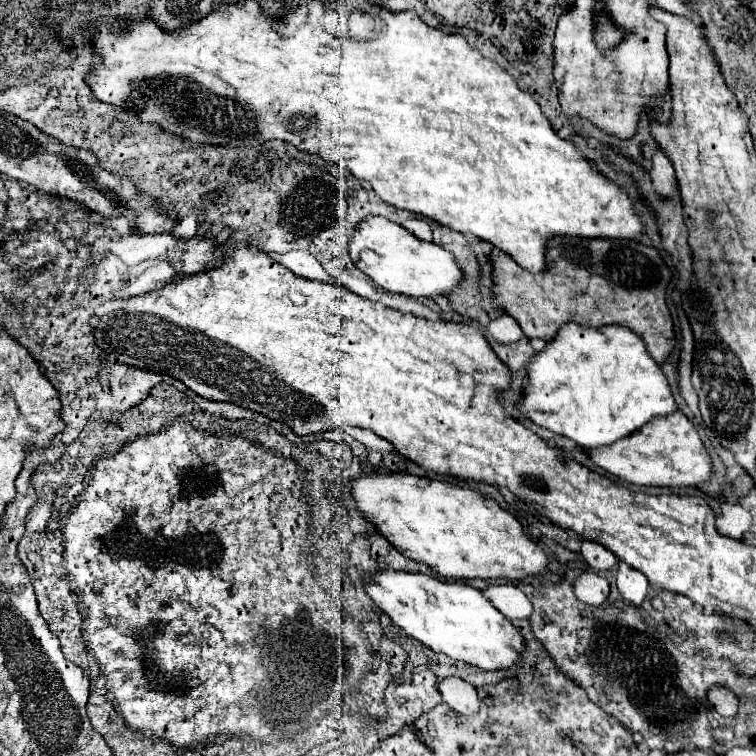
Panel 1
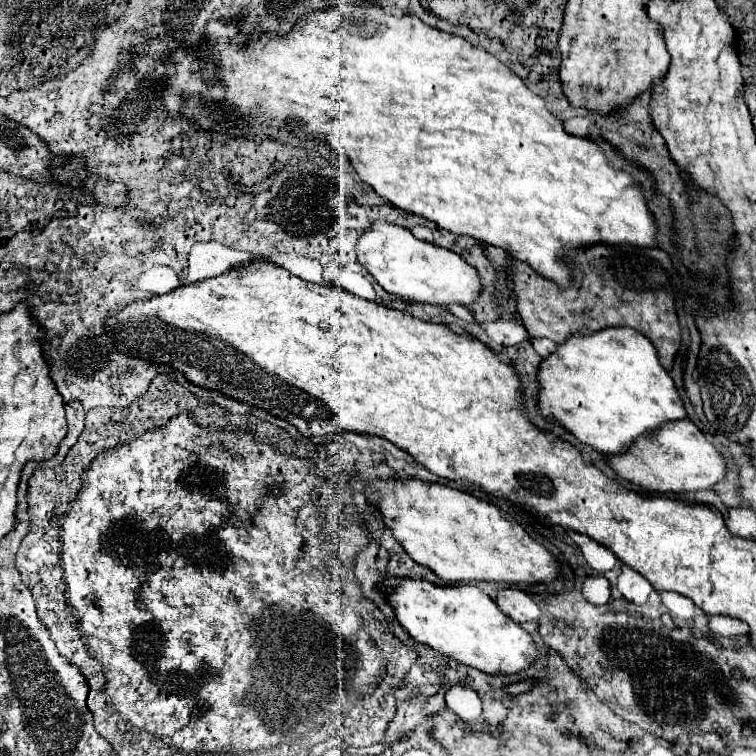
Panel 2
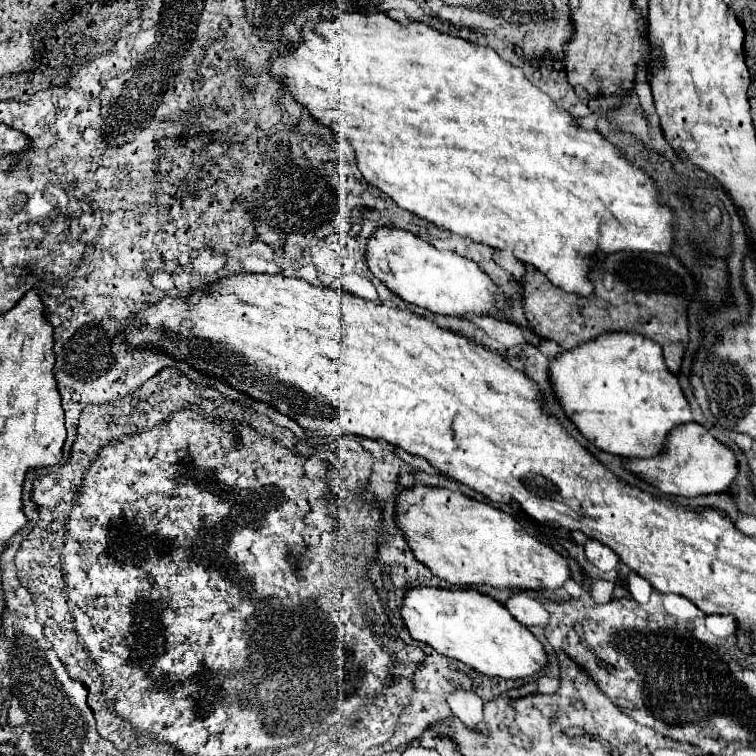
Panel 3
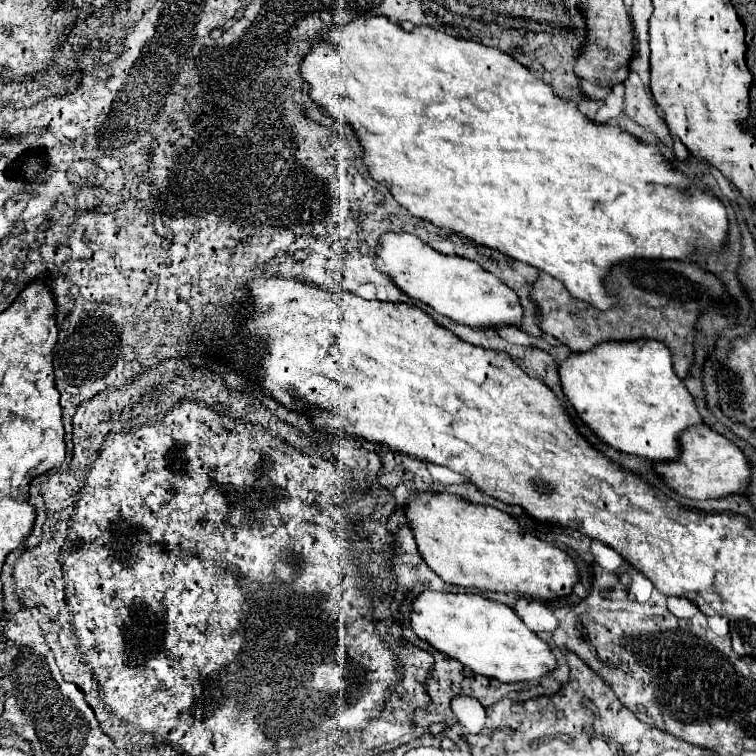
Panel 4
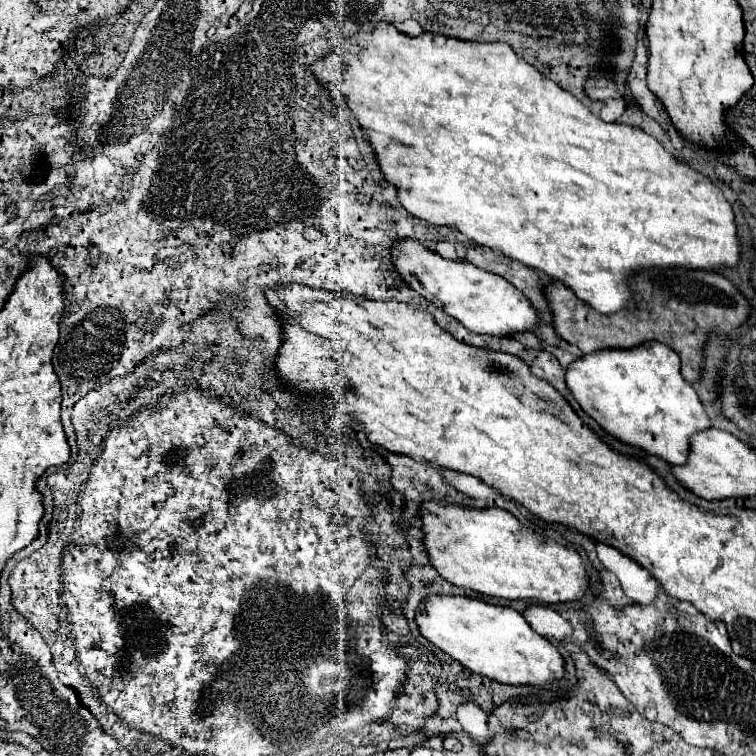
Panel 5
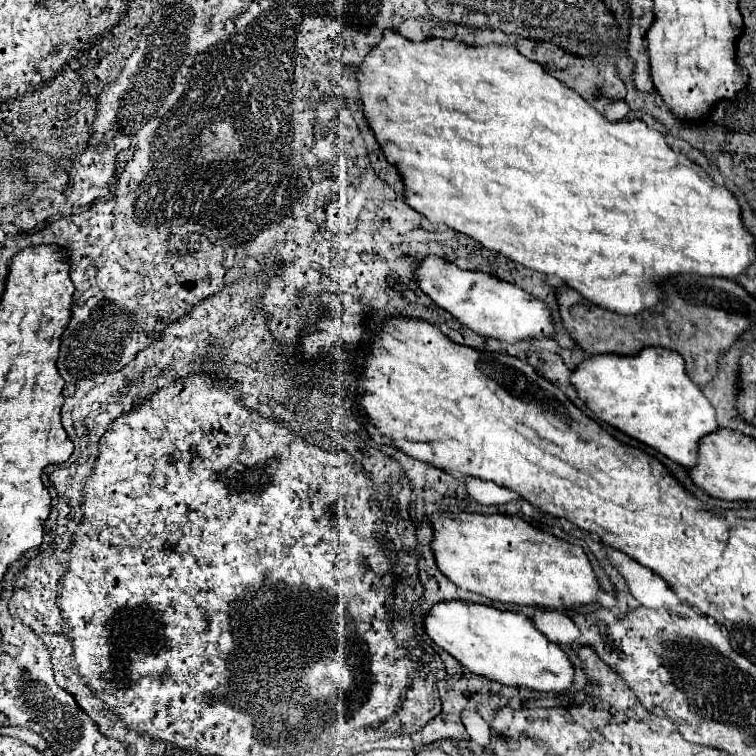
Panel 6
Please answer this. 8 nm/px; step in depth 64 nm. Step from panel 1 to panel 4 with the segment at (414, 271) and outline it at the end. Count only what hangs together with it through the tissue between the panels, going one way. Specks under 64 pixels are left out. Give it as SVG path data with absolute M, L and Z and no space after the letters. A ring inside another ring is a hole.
M382 234L374 254L374 268L386 274L406 296L420 300L438 314L470 328L488 330L492 324L516 324L522 318L518 296L494 274L478 266L474 260L436 252L414 234Z

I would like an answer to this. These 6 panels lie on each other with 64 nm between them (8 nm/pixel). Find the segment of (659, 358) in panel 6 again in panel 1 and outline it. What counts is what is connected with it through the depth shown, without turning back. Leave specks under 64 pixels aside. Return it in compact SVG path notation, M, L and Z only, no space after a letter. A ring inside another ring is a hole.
M562 324L558 336L534 354L534 360L526 366L526 376L528 386L516 402L524 418L558 436L566 436L580 446L612 444L642 428L652 416L666 416L678 410L660 366L644 350L640 336L624 326L582 328L580 324Z

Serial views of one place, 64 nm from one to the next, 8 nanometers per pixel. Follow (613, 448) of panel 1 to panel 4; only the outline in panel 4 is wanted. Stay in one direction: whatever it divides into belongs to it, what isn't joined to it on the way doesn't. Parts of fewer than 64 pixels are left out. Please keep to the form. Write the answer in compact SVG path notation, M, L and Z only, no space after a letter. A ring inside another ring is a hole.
M696 424L694 428L682 432L680 444L682 452L678 454L678 460L654 462L654 472L672 492L692 500L708 500L728 494L742 494L746 490L750 464L744 458L742 450L730 440L726 440L722 434L716 434L706 424Z

